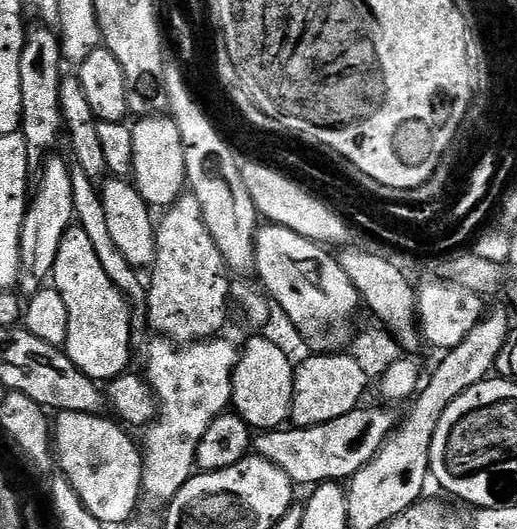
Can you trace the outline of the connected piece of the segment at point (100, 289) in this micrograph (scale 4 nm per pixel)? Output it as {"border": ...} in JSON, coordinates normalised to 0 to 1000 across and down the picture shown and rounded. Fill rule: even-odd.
{"border":[[[157,425],[133,427],[114,461],[114,478],[106,488],[106,507],[99,520],[104,548],[116,554],[132,594],[130,643],[124,664],[149,696],[172,716],[184,716],[191,726],[219,720],[251,698],[257,660],[251,643],[251,578],[244,561],[211,526],[195,503],[176,452]]]}

